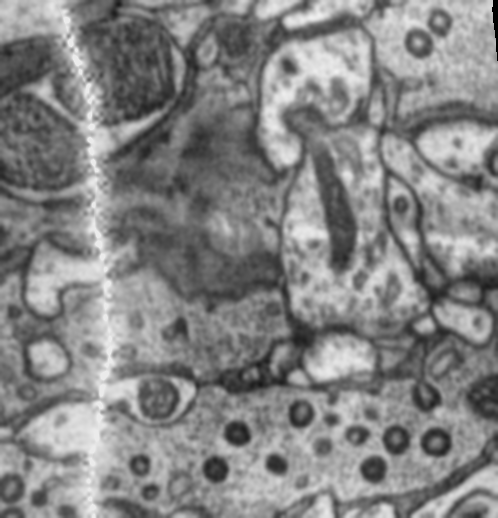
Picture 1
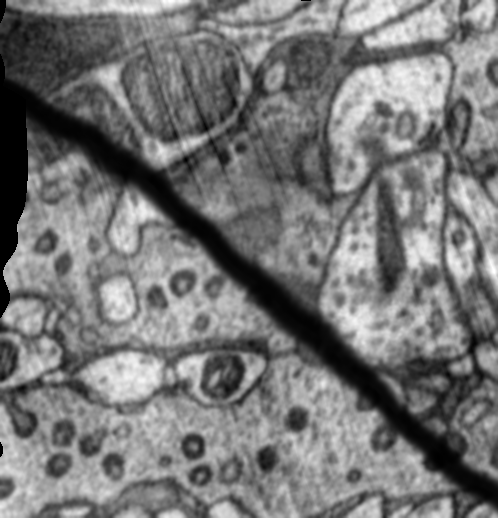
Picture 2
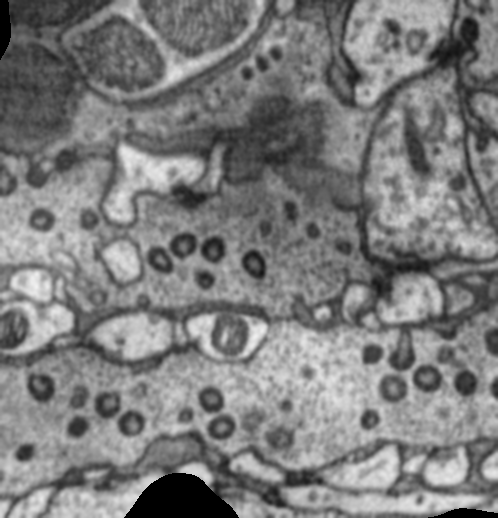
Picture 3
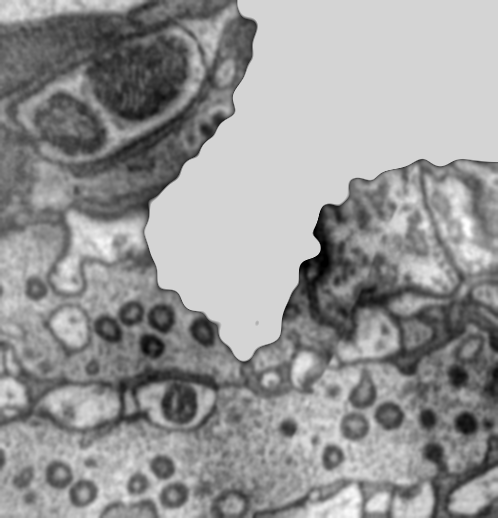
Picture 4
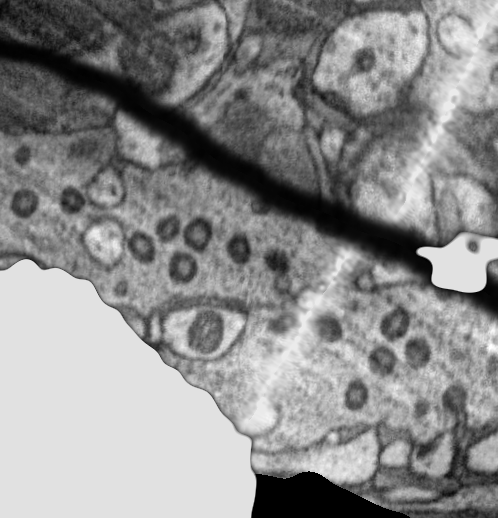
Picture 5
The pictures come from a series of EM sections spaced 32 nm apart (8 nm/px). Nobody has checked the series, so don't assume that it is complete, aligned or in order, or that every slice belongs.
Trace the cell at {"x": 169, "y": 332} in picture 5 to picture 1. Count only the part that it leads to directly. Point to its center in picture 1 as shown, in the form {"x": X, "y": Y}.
{"x": 154, "y": 398}

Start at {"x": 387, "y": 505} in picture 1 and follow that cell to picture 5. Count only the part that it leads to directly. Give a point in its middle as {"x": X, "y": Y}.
{"x": 440, "y": 461}

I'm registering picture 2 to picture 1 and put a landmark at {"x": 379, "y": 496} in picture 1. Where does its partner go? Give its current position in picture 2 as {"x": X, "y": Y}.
{"x": 436, "y": 489}

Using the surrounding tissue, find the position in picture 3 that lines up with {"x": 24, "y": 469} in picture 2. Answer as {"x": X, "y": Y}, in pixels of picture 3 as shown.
{"x": 43, "y": 432}

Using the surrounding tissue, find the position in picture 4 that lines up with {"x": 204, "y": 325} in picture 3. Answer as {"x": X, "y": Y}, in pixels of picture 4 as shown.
{"x": 153, "y": 393}

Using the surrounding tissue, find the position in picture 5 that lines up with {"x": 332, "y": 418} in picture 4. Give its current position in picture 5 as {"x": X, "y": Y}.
{"x": 360, "y": 349}

